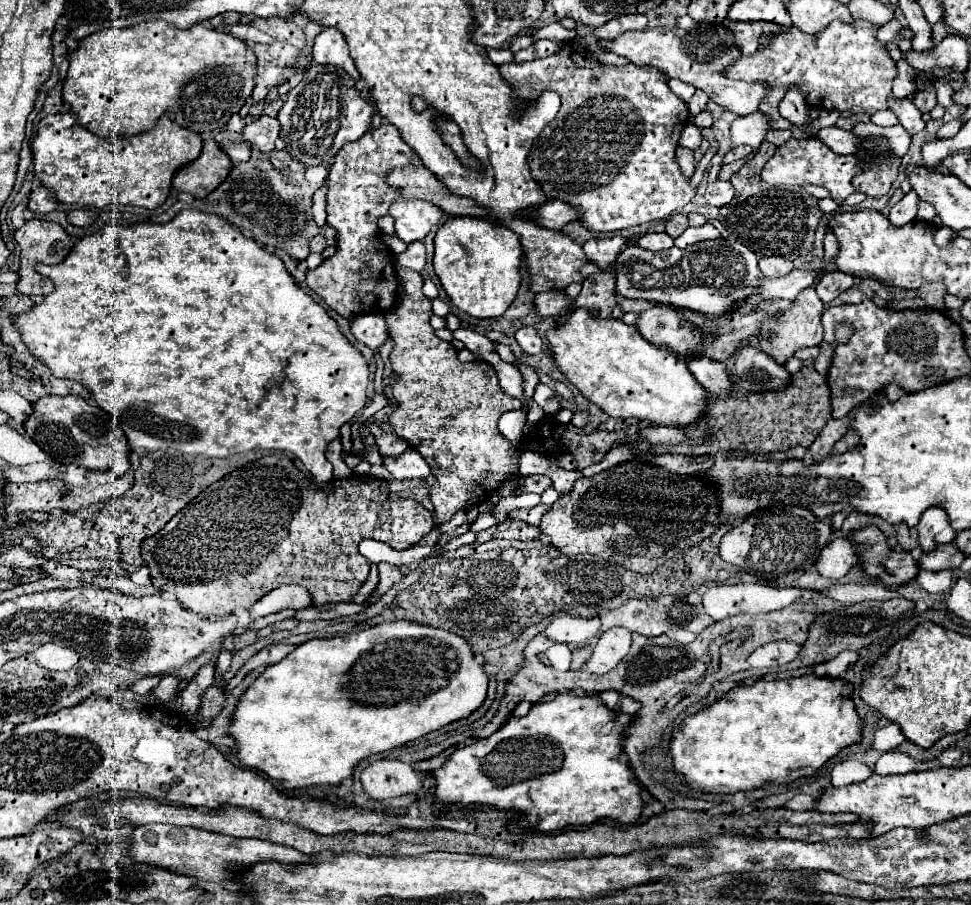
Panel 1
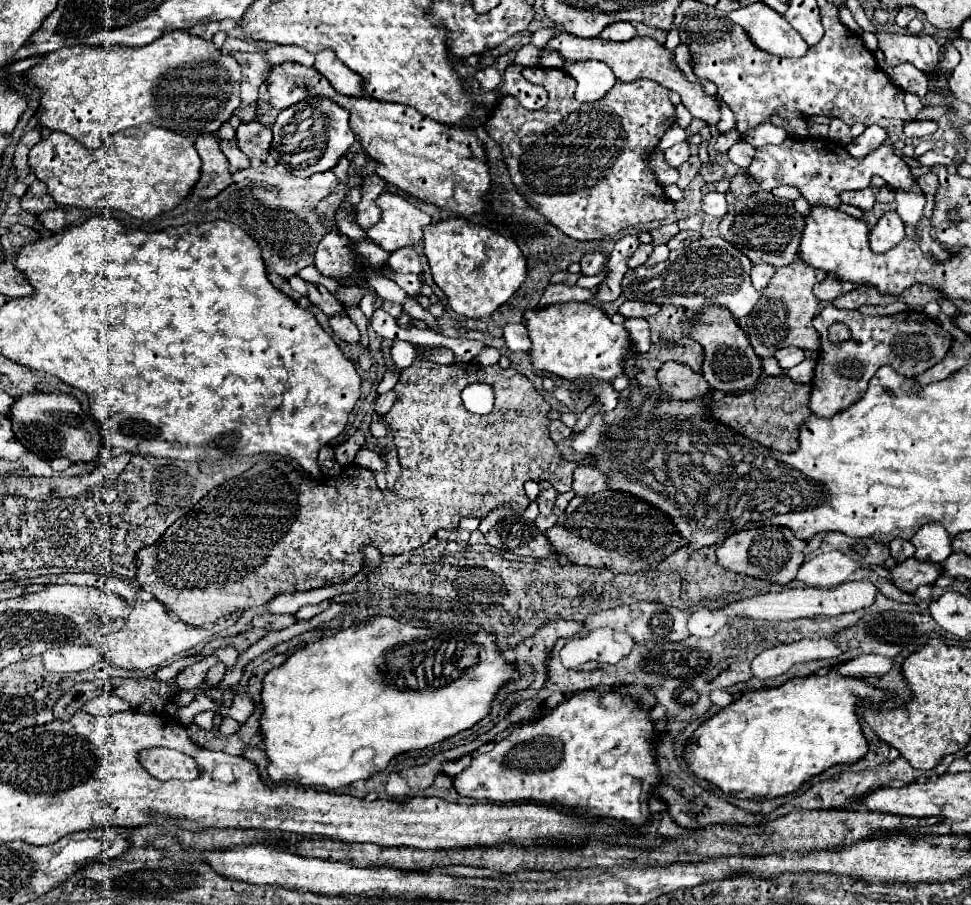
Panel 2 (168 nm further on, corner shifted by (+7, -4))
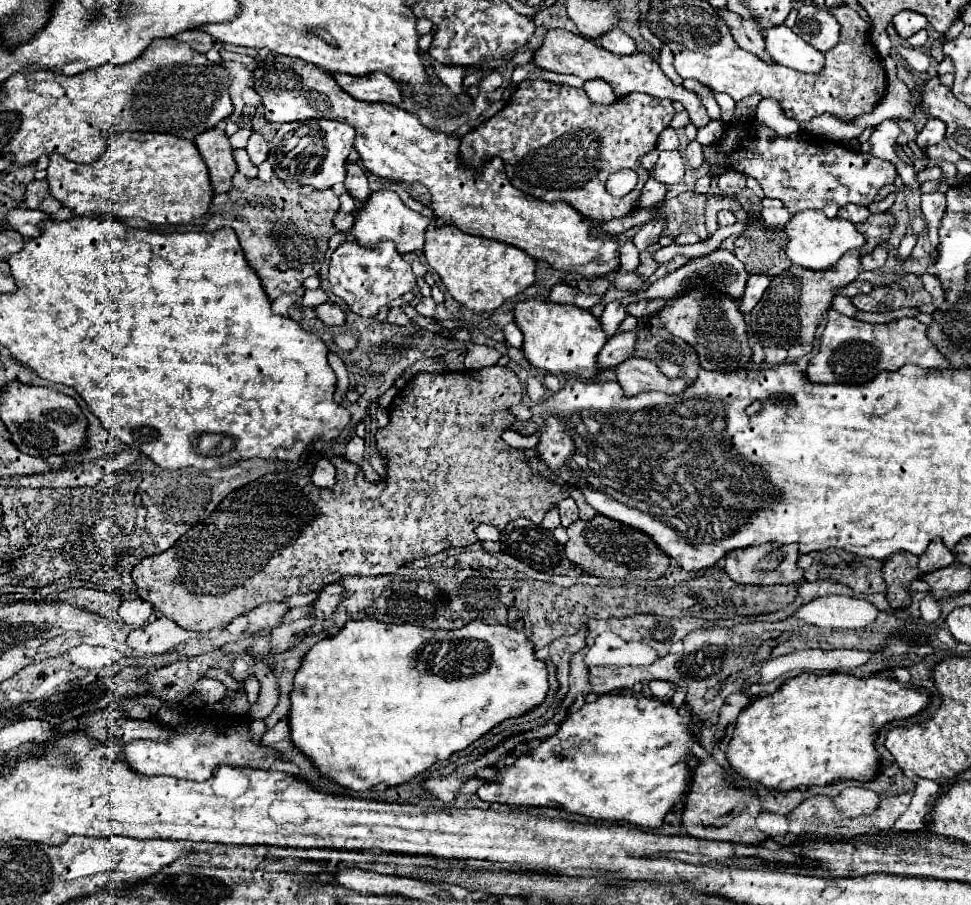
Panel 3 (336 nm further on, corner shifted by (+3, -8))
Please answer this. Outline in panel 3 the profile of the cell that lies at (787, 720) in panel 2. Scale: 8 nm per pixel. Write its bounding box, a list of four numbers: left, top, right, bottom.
[726,674,930,792]

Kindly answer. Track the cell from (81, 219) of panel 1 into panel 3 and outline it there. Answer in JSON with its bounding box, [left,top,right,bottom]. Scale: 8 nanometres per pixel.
[8,206,50,238]

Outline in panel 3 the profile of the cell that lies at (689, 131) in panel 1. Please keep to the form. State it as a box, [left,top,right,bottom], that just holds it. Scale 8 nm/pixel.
[652,152,686,184]

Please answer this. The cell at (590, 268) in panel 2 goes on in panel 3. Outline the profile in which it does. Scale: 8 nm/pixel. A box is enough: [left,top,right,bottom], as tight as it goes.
[578,278,610,294]

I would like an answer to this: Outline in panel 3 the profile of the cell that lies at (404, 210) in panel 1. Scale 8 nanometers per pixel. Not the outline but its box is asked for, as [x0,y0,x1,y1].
[352,190,430,254]

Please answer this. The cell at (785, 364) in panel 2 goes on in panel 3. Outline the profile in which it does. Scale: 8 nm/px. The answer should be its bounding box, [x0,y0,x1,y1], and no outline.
[766,348,788,366]

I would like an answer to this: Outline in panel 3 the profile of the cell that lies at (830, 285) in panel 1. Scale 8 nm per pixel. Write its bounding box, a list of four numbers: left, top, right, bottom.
[838,280,872,298]

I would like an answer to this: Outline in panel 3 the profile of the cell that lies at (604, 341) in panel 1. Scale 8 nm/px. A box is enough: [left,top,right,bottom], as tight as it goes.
[514,300,608,378]

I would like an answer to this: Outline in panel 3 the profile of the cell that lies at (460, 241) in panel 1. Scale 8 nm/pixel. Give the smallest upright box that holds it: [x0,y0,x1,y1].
[424,226,536,312]

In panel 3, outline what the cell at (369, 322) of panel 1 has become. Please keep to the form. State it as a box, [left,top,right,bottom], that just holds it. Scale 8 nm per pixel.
[316,302,346,326]

